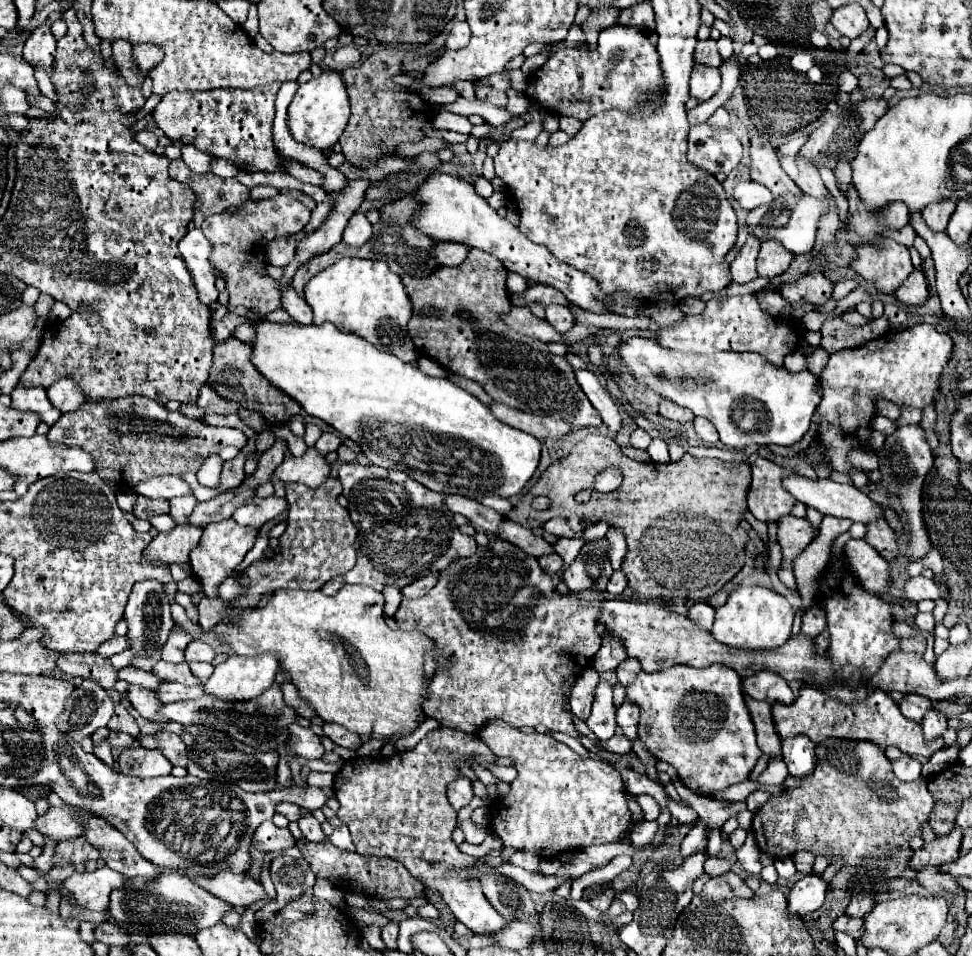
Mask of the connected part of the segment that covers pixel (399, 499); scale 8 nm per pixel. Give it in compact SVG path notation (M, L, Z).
M344 463L338 471L338 479L344 487L342 495L348 499L350 517L358 529L358 561L354 565L354 579L346 579L346 583L368 585L376 591L382 591L386 585L392 587L406 587L408 583L422 579L430 573L442 573L452 561L460 557L468 557L476 553L476 541L468 535L462 535L458 525L454 523L454 513L448 511L444 493L434 493L422 487L418 481L410 479L402 471L384 469L374 465L360 465L360 463Z

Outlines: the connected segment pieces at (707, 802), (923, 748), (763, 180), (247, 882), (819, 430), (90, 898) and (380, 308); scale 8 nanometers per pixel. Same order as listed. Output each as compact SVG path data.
M674 781L676 791L680 793L680 797L690 803L690 807L698 813L698 819L702 819L704 827L706 827L706 837L710 835L710 831L714 829L722 829L722 825L738 813L747 809L745 802L730 803L730 801L718 801L712 797L700 797L700 795L690 795L690 791L686 791L686 787L682 787L682 781Z
M802 687L800 695L796 697L796 701L790 707L772 705L772 717L774 717L776 733L780 735L780 739L806 735L806 737L810 737L810 741L820 745L824 739L838 737L838 739L870 741L870 743L876 743L880 749L894 745L908 755L924 755L924 757L930 757L938 749L944 749L942 737L926 743L922 737L922 727L916 723L910 723L910 719L906 719L900 713L900 709L892 701L892 697L880 689L872 691L870 699L866 699L866 703L842 705L836 699L830 699L828 695L824 695L820 689Z
M762 137L752 139L752 149L750 149L750 175L752 181L768 187L776 199L790 199L790 197L800 197L802 191L794 185L794 181L786 175L786 171L780 167L780 161L770 145L764 145Z
M222 871L222 875L214 875L214 879L198 879L190 877L194 883L198 881L200 887L210 891L212 895L218 895L220 899L226 899L234 907L250 907L258 901L274 901L260 881L252 879L250 875L234 875L230 871Z
M920 323L914 325L912 329L906 331L890 331L888 335L882 335L880 339L874 339L862 347L856 349L842 349L834 355L830 355L822 375L822 401L816 407L818 423L816 423L816 447L808 447L798 451L794 457L810 463L816 467L820 461L828 461L832 465L832 471L838 473L850 473L850 471L862 471L870 475L870 471L858 469L850 463L848 453L852 449L864 449L868 445L870 433L872 433L872 419L876 417L876 401L878 399L888 399L890 403L896 403L898 407L914 407L914 409L924 409L928 405L934 405L936 399L940 397L940 375L946 363L950 361L954 349L954 341L948 333L936 329L934 325Z
M98 867L96 871L88 873L74 873L68 881L62 883L62 895L72 899L76 905L94 909L94 911L106 911L108 909L108 897L114 889L120 889L124 885L124 877L112 871L110 867Z
M344 257L306 283L304 299L314 313L314 323L330 321L406 363L412 363L418 357L406 327L412 317L412 303L400 277L388 269L386 261Z

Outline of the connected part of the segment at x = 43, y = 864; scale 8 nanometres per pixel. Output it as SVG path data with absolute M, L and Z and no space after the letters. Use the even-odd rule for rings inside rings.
M46 839L46 847L44 847L42 855L32 861L32 867L38 869L40 873L48 873L52 869L52 851L54 851L54 847L56 847L56 841Z

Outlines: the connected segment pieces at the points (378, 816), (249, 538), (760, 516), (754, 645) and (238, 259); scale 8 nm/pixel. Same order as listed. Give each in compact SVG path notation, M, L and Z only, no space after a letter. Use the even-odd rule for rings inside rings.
M440 727L430 731L412 751L396 753L392 757L350 759L334 777L334 795L340 801L338 819L350 829L360 855L390 857L400 861L412 877L426 885L426 889L440 893L460 923L474 933L490 933L504 927L506 919L502 919L484 897L480 873L505 875L536 893L554 891L570 877L530 873L512 863L490 867L482 859L464 855L456 849L450 833L456 823L456 813L448 803L446 789L448 783L462 775L458 761L464 761L466 765L476 761L486 767L496 763L496 755L480 737Z
M226 519L226 521L218 521L218 523L208 523L204 527L202 533L202 541L200 545L192 551L190 555L190 565L194 575L202 581L204 593L208 597L218 597L218 585L232 575L232 571L242 563L244 555L252 549L254 539L256 539L258 531L254 531L252 527L242 527L238 523L234 523L234 519Z
M762 457L752 465L752 483L748 491L748 509L762 523L778 523L790 515L796 499L782 487L786 475L798 475L790 465L776 465Z
M740 587L732 591L722 607L716 609L712 637L718 643L738 649L776 649L790 639L794 609L790 603L766 587Z
M290 195L266 197L260 201L248 199L234 213L224 211L220 215L212 215L204 219L202 231L212 243L210 263L224 277L229 293L228 309L242 305L246 309L258 309L262 317L276 311L280 307L280 291L278 281L268 277L264 259L264 249L278 237L302 231L310 221L310 211Z

